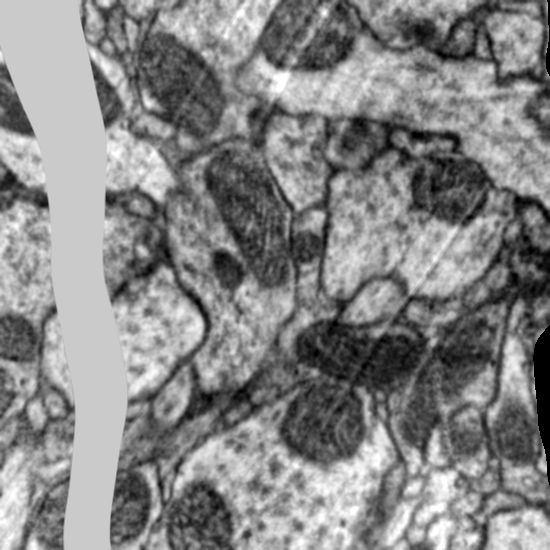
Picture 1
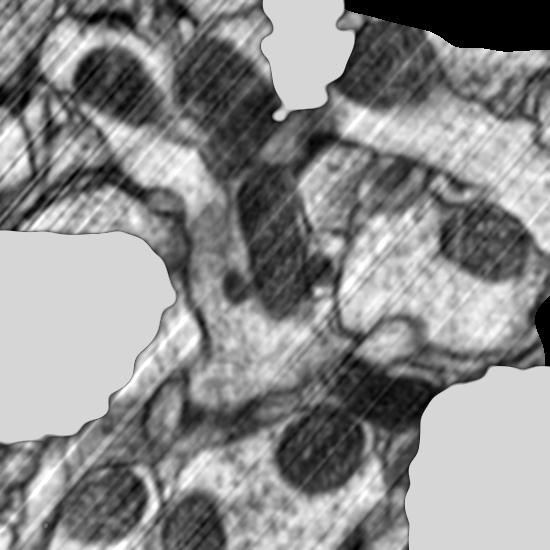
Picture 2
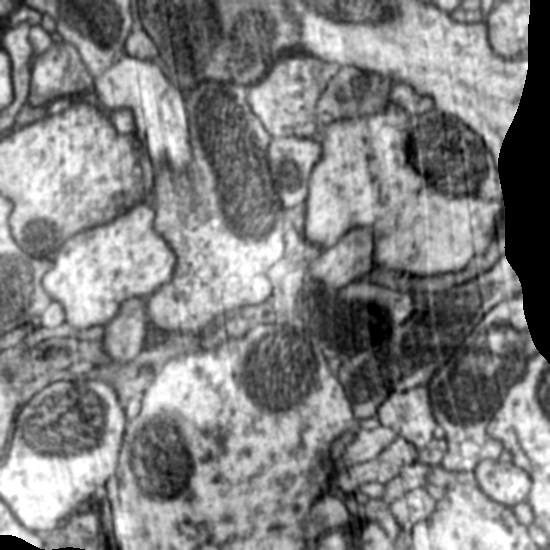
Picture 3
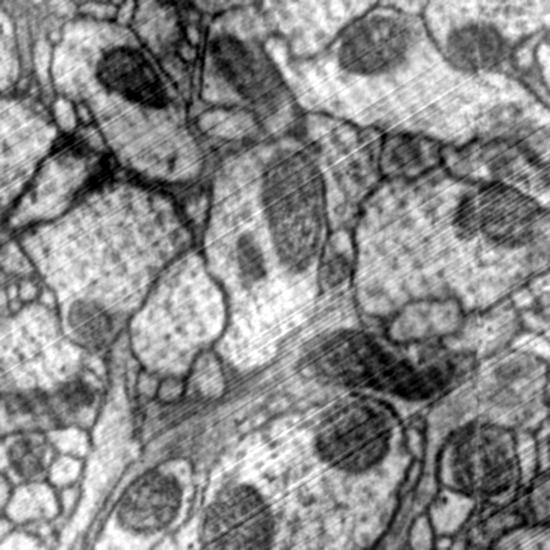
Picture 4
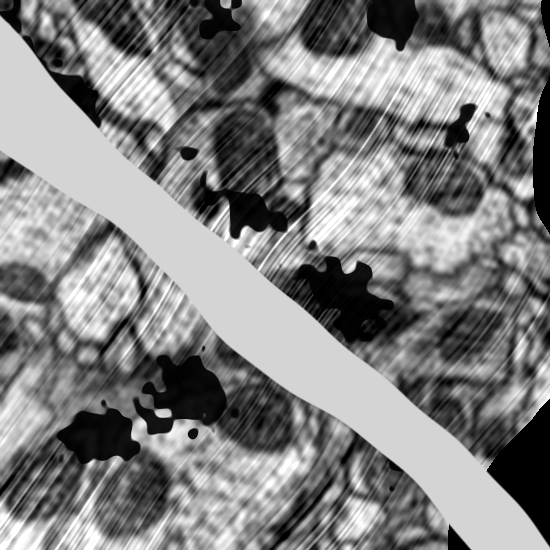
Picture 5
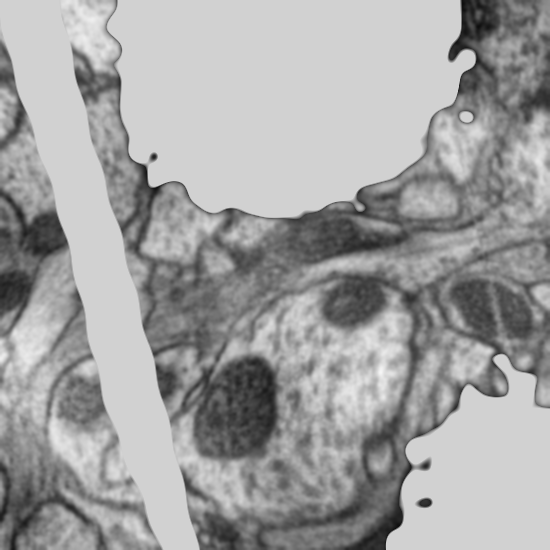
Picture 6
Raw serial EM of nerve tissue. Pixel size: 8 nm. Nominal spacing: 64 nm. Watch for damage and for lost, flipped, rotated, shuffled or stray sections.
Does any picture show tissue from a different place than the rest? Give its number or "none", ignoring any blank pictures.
none

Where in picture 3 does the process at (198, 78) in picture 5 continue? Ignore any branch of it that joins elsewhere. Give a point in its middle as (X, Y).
(143, 45)

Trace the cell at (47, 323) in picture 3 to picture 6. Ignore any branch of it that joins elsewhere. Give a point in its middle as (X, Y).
(169, 272)

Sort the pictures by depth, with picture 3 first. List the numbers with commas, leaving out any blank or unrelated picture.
3, 2, 1, 5, 4, 6

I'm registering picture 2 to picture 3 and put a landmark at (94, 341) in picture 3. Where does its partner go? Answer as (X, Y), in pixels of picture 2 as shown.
(135, 425)

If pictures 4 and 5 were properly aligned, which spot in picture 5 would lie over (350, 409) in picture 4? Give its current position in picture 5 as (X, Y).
(250, 392)

